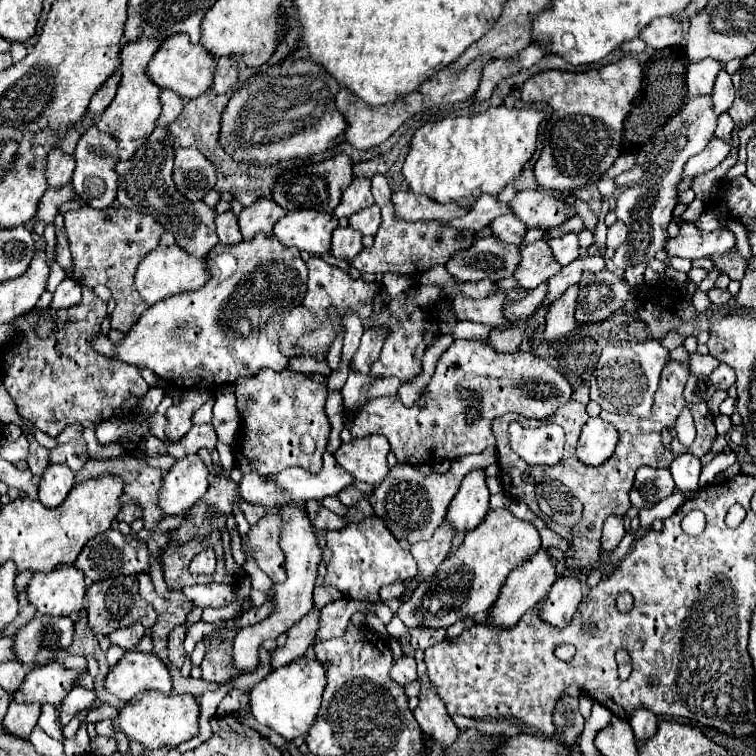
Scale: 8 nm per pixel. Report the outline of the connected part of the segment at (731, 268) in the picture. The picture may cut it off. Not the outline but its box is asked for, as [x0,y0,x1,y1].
[713,248,749,280]

